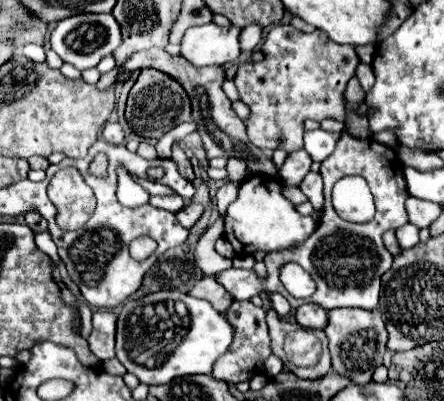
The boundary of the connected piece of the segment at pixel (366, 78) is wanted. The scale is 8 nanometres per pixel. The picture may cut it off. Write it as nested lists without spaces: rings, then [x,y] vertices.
[[[360,63],[360,65],[358,65],[358,69],[356,69],[356,77],[358,77],[358,81],[360,81],[362,89],[368,93],[368,91],[372,89],[372,85],[374,85],[374,73],[372,73],[372,67],[370,67],[370,65]]]

